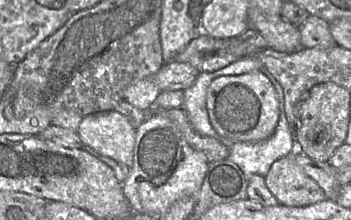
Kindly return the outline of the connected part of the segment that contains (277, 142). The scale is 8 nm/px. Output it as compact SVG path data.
M265 68L259 70L271 81L280 107L280 117L274 134L258 142L233 142L228 158L248 177L258 174L265 177L271 165L278 159L290 155L295 147L289 121L284 110L283 88Z

